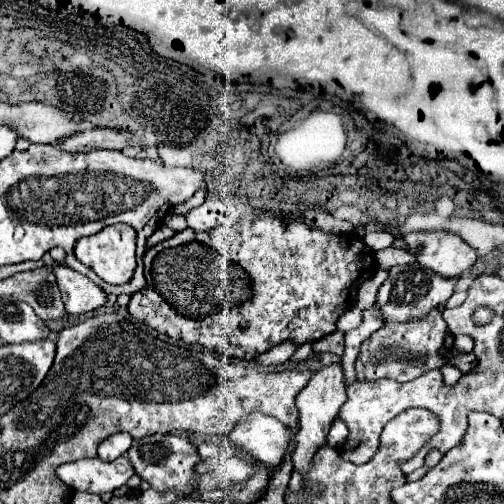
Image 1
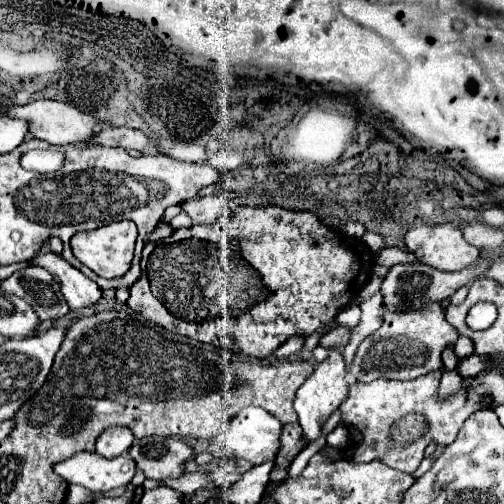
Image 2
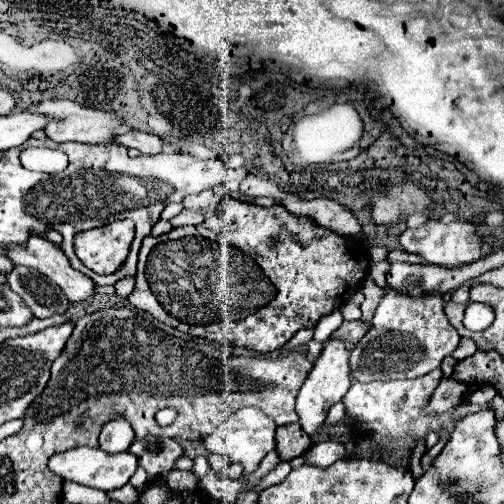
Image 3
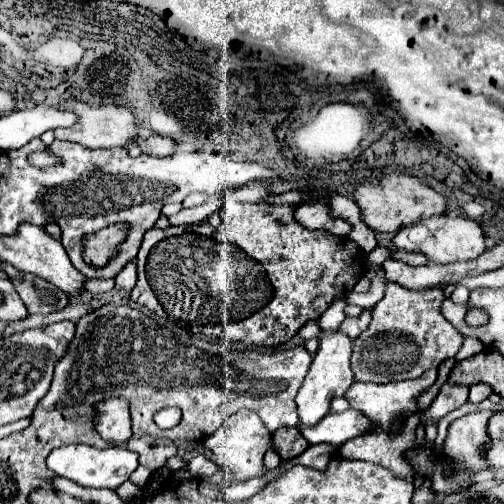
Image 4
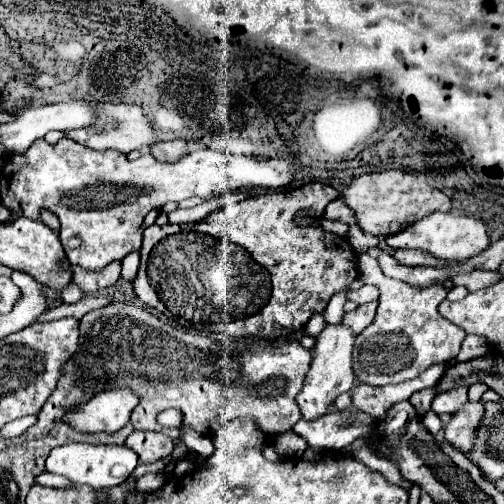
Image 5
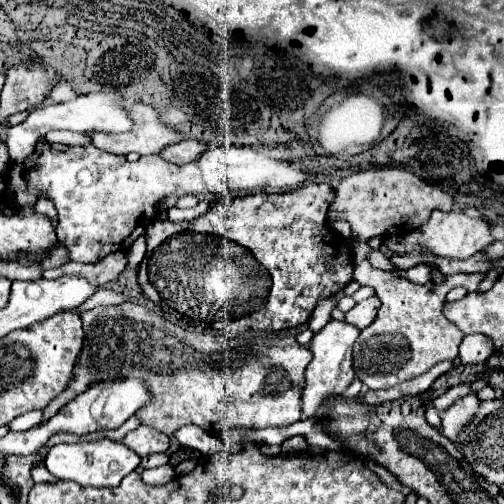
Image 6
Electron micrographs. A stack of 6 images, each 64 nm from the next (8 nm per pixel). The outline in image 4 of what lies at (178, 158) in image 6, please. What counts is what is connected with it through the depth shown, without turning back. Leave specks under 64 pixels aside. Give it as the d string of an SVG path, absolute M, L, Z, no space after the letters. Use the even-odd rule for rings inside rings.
M148 136L148 138L138 140L136 144L142 148L144 154L150 154L156 158L166 158L176 152L176 142L164 136Z

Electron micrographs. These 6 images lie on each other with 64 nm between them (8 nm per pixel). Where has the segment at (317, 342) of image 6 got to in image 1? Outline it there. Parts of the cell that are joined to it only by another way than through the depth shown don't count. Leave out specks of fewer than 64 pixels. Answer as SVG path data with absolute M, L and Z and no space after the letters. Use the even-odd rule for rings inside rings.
M340 364L322 366L318 372L314 372L314 376L296 396L300 424L298 424L298 432L296 432L296 450L292 452L292 460L294 460L294 468L302 476L312 466L312 456L326 444L326 434L328 434L334 418L338 416L338 410L344 404L344 400L346 400L346 382L344 382L344 372L342 372Z

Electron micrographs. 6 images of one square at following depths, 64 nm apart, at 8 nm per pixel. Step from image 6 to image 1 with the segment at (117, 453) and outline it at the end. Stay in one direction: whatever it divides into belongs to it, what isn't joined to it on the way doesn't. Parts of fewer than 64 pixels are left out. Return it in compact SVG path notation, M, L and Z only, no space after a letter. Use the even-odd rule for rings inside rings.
M126 454L112 462L104 462L96 456L62 464L58 466L56 474L64 484L68 484L74 490L94 492L102 496L122 488L134 474L134 468Z

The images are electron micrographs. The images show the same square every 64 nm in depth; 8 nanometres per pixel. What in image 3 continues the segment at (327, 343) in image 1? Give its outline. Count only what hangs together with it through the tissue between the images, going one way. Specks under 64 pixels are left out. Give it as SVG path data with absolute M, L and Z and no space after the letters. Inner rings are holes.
M344 320L342 326L332 334L332 336L342 336L342 340L356 344L356 340L360 340L360 336L364 336L364 332L368 332L368 324L364 320Z

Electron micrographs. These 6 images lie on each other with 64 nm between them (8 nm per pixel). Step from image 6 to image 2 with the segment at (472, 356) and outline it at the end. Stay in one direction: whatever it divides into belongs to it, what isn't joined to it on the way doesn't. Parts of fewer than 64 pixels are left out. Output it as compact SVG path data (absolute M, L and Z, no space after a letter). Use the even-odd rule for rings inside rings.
M460 336L458 338L458 344L454 346L454 354L462 360L462 358L466 358L466 356L470 356L470 354L474 354L474 344L472 344L472 340L468 340L466 336Z

